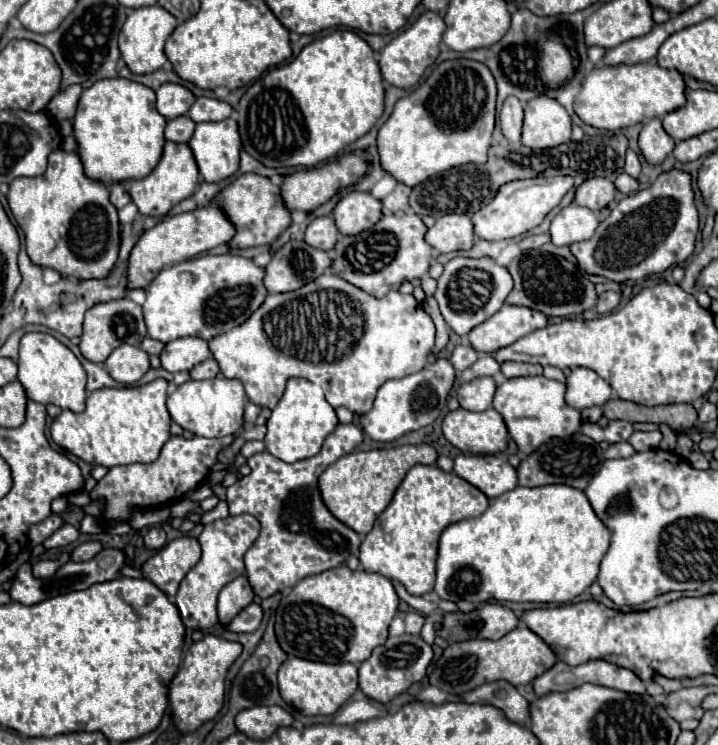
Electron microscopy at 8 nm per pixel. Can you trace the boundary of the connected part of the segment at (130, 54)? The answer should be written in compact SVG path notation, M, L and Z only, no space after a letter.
M159 4L133 10L127 16L119 32L119 50L121 50L121 58L127 64L127 68L133 74L151 74L159 70L167 62L163 46L165 46L167 36L175 30L175 26L177 26L177 20L167 10L163 10Z

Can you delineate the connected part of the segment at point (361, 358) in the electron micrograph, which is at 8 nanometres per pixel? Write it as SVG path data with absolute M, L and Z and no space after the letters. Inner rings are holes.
M323 274L315 282L309 282L307 286L299 288L297 292L269 294L267 302L263 302L263 306L247 322L243 322L243 326L235 326L235 330L229 330L227 334L221 334L219 338L213 338L209 342L211 354L219 362L219 368L225 374L225 378L241 380L253 404L273 410L281 400L285 382L291 376L303 376L305 380L325 390L327 402L333 408L343 406L353 414L367 414L373 406L379 386L383 386L387 380L419 372L427 364L427 356L433 350L433 346L435 324L411 294L403 296L399 292L389 292L383 298L375 298L333 274ZM321 294L327 294L327 300L323 300ZM343 296L349 296L349 302L361 314L361 326L359 320L351 320L351 324L345 326L341 316L331 314L331 300L333 310L337 310L337 304L343 304L337 302L337 298L343 300Z

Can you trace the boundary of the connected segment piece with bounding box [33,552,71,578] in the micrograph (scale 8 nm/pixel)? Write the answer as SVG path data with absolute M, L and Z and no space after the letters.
M64 552L57 558L41 558L35 566L33 566L33 576L35 578L49 578L55 574L55 570L65 564L69 557L70 552Z

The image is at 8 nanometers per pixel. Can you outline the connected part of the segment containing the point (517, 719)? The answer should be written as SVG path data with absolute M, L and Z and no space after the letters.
M499 680L499 682L483 684L483 686L467 692L463 696L463 702L495 706L495 708L499 708L505 714L507 720L511 720L515 724L521 724L521 726L529 726L527 700L509 682Z

